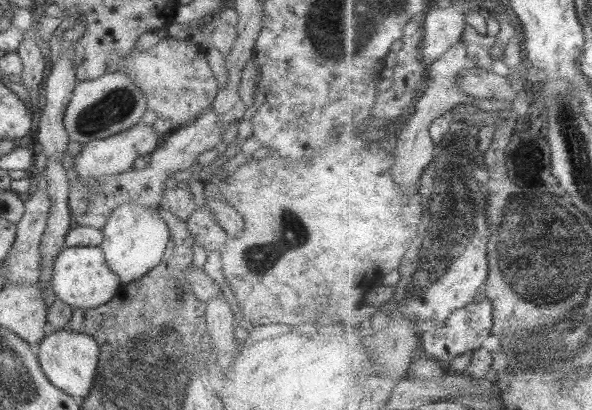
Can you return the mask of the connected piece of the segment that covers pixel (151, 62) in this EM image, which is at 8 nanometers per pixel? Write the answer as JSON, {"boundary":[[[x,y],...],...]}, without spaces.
{"boundary":[[[165,37],[153,48],[147,51],[139,51],[134,47],[131,53],[126,55],[122,61],[122,69],[128,76],[146,93],[148,99],[148,109],[153,110],[158,118],[170,119],[172,121],[172,131],[185,127],[185,125],[195,121],[197,117],[212,109],[214,97],[218,94],[215,76],[207,63],[206,48],[191,41],[179,42],[173,38]]]}

